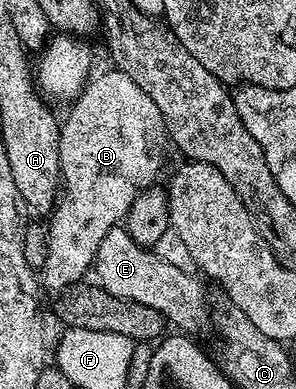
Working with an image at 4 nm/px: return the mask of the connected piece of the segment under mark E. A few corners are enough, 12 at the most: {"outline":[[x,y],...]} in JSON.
{"outline":[[106,231],[94,277],[185,334],[209,328],[201,278]]}

